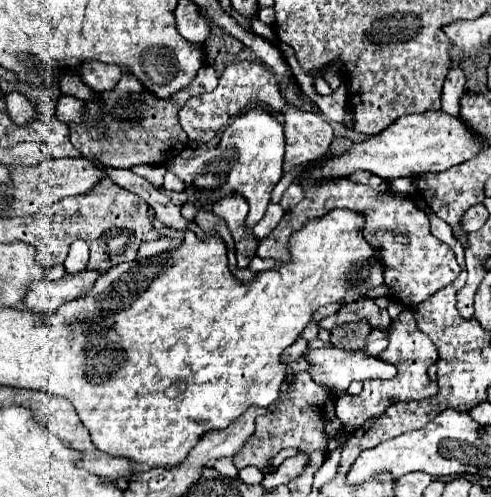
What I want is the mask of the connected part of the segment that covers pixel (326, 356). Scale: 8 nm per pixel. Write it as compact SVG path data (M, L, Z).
M338 347L308 349L304 357L310 361L310 375L316 383L336 387L336 393L346 393L352 381L388 379L396 375L396 367L388 361L368 355L362 349L348 351Z

